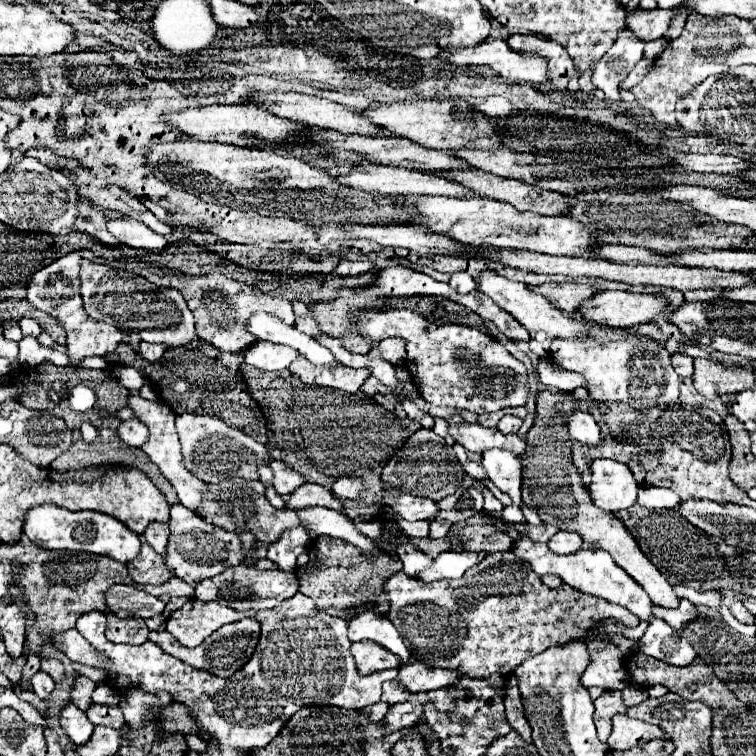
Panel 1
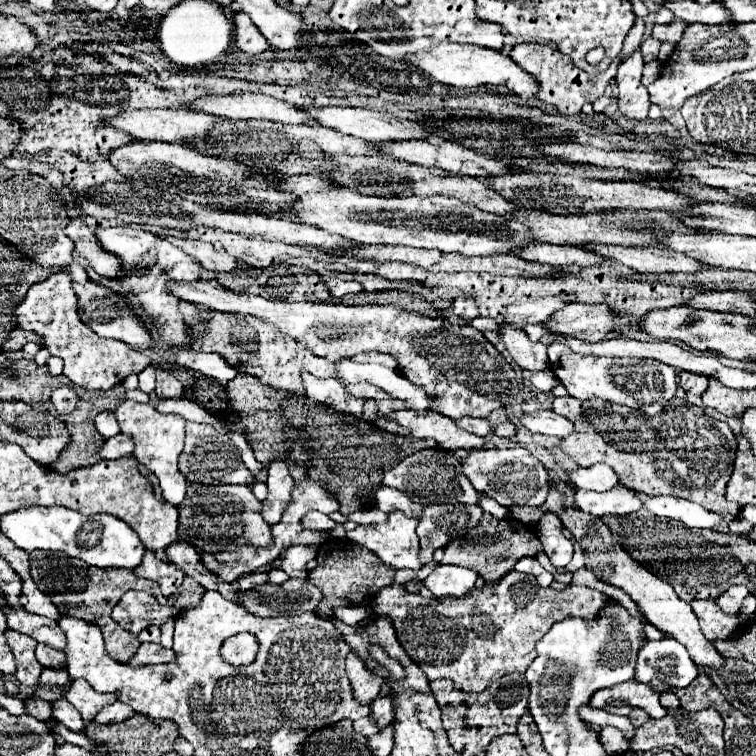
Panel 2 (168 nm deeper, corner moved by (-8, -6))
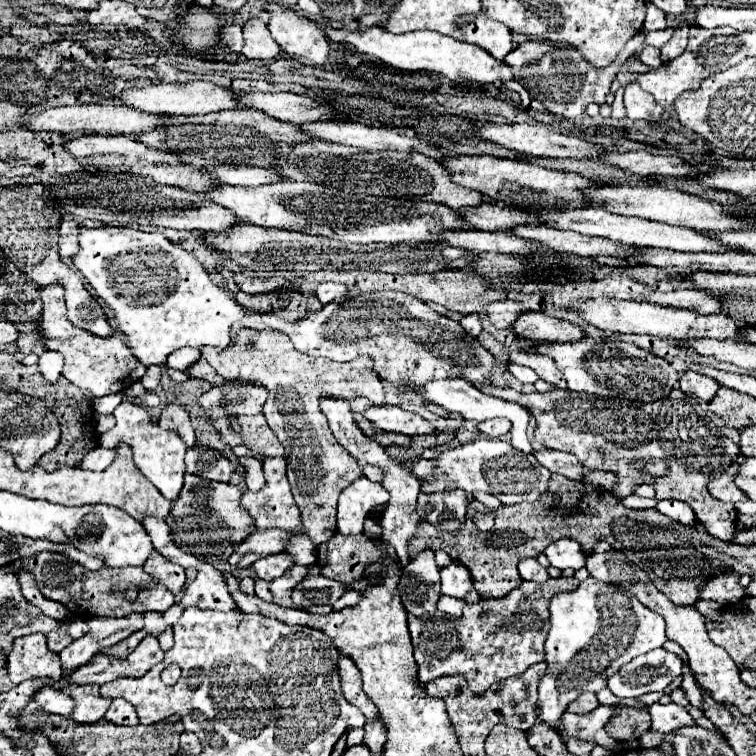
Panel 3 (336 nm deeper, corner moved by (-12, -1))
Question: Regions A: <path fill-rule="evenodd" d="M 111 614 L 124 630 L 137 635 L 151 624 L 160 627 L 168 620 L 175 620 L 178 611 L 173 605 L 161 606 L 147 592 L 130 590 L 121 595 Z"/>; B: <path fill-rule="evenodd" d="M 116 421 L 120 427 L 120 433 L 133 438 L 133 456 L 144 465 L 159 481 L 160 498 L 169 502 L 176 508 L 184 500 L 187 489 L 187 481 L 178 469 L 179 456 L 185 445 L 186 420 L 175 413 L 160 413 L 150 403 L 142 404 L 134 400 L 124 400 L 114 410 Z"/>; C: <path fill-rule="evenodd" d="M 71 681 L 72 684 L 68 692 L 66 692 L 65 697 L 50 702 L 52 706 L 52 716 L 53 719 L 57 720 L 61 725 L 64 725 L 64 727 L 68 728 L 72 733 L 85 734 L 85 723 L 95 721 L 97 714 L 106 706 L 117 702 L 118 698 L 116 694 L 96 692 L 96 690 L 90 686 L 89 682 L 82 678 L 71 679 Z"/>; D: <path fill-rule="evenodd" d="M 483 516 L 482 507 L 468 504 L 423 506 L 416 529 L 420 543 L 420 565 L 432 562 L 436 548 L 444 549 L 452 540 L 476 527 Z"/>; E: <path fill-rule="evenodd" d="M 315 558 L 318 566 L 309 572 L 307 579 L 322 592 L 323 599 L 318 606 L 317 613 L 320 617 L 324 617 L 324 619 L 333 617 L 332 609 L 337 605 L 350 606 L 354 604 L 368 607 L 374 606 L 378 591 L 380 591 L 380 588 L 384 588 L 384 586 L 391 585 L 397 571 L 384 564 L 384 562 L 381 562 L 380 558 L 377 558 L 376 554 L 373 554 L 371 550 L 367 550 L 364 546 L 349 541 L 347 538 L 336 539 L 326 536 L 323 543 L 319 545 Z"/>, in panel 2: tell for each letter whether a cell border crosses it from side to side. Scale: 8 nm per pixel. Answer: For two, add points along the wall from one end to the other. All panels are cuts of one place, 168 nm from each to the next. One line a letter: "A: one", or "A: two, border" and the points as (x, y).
A: one
B: one
C: two, border (65, 697), (77, 710), (85, 722)
D: one
E: one

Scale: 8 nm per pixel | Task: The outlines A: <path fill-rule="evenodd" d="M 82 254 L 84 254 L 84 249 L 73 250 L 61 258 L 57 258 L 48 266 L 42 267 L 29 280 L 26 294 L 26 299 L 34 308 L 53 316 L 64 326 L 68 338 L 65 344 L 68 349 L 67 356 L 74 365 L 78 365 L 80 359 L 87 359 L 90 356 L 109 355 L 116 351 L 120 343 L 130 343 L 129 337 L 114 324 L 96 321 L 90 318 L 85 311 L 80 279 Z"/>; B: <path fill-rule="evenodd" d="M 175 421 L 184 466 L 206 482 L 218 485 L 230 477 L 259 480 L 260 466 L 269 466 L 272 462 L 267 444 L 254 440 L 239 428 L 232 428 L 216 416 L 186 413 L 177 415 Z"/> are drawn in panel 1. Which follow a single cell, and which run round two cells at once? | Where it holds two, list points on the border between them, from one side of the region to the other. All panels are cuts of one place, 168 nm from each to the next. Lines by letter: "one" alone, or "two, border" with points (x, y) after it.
A: one
B: one

